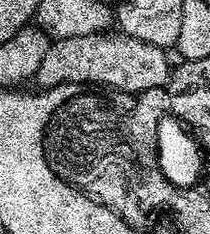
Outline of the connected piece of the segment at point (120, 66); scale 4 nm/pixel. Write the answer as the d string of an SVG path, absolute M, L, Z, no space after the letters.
M120 32L56 39L50 45L47 56L43 56L43 64L39 64L35 82L41 88L70 82L89 88L121 90L130 96L139 96L147 88L168 87L171 65L165 54L168 54L166 47L147 44Z

